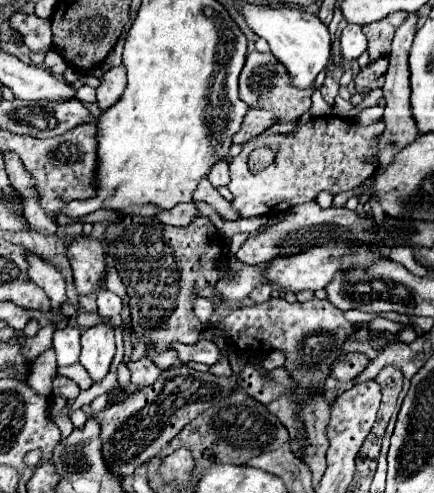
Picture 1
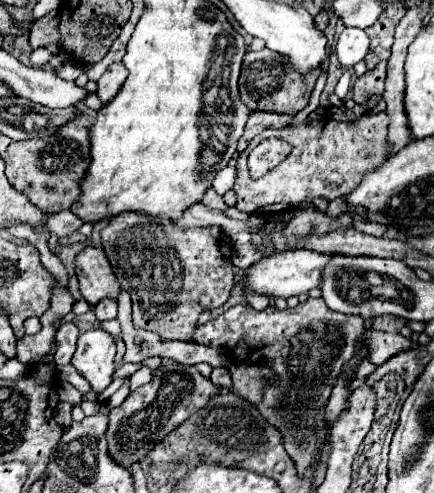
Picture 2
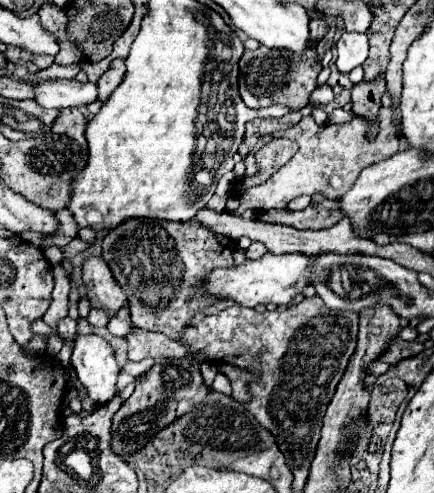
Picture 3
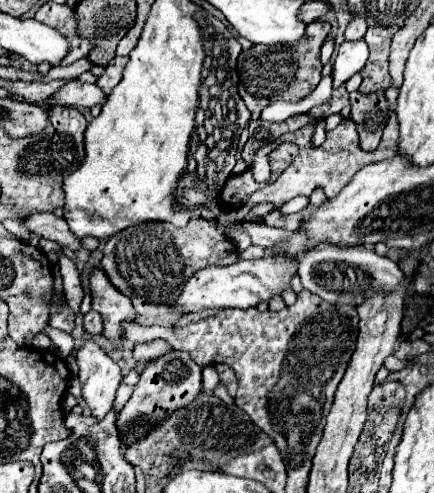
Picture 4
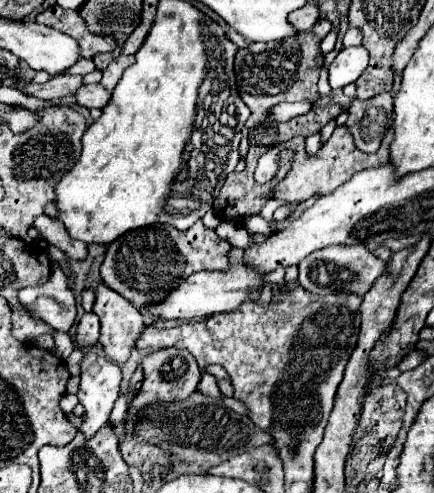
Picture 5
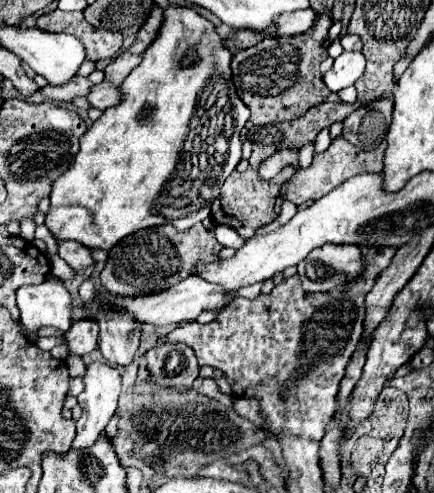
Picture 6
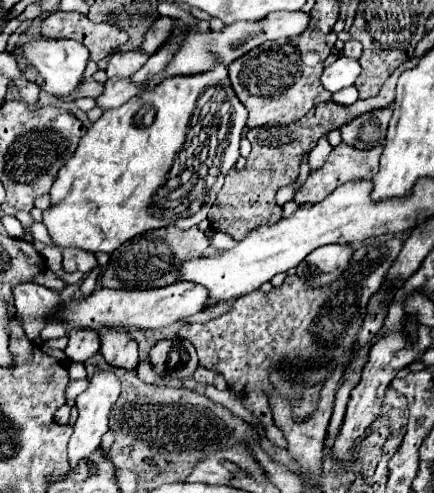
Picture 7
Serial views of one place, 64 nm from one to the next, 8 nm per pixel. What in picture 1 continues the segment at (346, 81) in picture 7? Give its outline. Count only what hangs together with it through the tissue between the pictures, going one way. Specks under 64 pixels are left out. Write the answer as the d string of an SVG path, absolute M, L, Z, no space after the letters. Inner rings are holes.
M348 24L342 30L340 42L342 42L342 58L344 60L354 60L366 50L366 36L362 32L362 26L358 26L358 24Z

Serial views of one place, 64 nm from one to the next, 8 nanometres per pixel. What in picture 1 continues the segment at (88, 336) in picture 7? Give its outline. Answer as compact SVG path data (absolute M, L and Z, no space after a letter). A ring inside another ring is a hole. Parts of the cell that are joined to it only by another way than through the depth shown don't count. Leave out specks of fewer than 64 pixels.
M102 288L98 292L98 314L102 318L118 318L122 310L122 298L116 296L114 292Z

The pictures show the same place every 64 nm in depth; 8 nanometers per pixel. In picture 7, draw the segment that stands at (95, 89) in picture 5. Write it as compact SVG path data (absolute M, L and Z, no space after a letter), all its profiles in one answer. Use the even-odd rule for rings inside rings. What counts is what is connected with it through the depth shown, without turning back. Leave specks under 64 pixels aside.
M110 78L104 84L104 92L96 98L96 106L102 110L110 110L110 108L118 108L124 102L128 102L134 94L138 92L136 86L132 86L130 78Z

